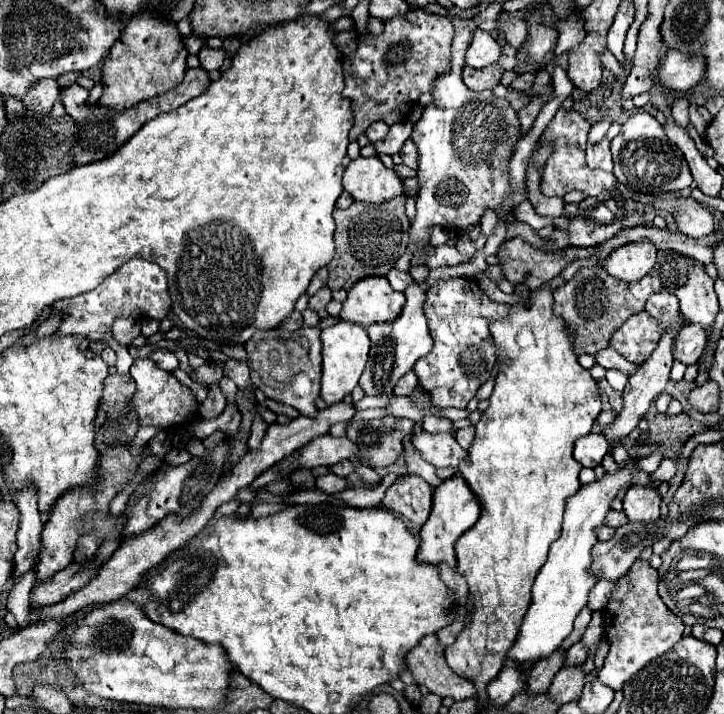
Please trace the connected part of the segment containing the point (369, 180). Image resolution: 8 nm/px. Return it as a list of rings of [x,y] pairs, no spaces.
[[[378,156],[352,160],[344,170],[344,190],[358,202],[382,204],[404,194],[398,174],[386,168]]]

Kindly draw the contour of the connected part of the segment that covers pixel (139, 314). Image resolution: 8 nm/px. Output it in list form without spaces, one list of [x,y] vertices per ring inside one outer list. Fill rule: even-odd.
[[[134,258],[122,264],[114,274],[110,274],[102,284],[98,284],[94,290],[78,294],[74,298],[58,300],[52,306],[52,314],[62,314],[60,326],[54,332],[54,336],[84,336],[92,342],[102,340],[112,328],[116,318],[154,318],[164,320],[172,308],[172,300],[168,294],[168,278],[166,272],[148,260]]]

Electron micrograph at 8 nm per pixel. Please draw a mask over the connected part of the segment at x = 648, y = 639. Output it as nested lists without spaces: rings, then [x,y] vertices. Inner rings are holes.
[[[636,560],[626,578],[618,582],[608,606],[604,608],[604,628],[606,640],[610,644],[604,666],[598,672],[598,680],[612,690],[620,690],[626,680],[630,680],[638,670],[642,670],[650,660],[668,652],[680,638],[684,624],[676,614],[672,614],[658,596],[658,572],[646,562]]]

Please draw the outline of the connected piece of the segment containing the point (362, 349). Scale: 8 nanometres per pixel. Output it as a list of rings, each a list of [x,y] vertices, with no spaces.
[[[340,320],[334,326],[324,328],[320,340],[322,340],[322,400],[326,404],[336,404],[342,402],[342,398],[350,394],[358,384],[358,378],[368,362],[370,338],[362,326]]]

